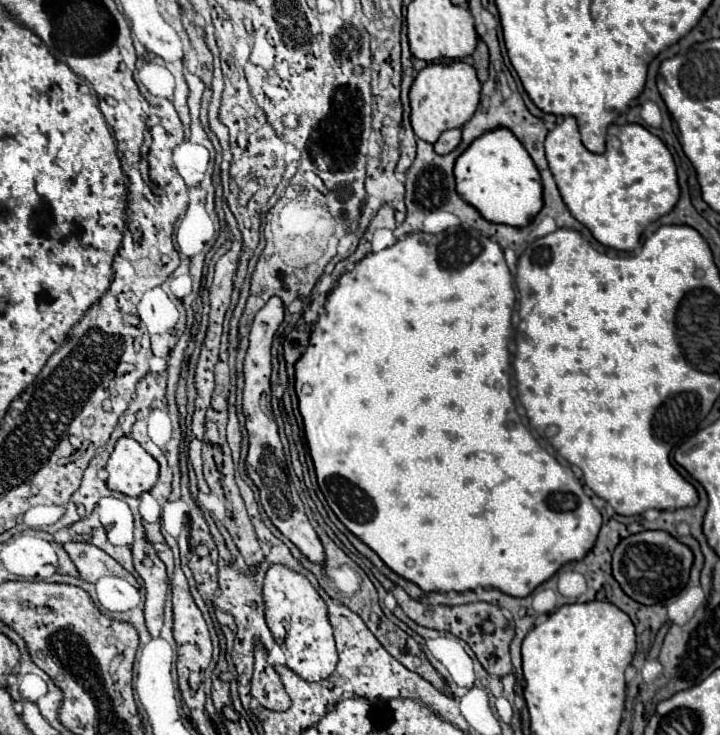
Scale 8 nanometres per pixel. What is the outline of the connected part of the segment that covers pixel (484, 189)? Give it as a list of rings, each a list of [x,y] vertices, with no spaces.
[[[495,128],[475,138],[455,160],[453,174],[459,198],[473,206],[481,218],[491,224],[525,228],[543,208],[543,184],[539,170],[517,136],[507,128]]]

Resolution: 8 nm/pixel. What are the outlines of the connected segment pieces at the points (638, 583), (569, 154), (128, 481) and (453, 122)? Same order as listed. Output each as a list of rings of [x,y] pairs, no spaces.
[[[645,530],[633,536],[627,536],[619,542],[613,554],[613,576],[621,584],[623,592],[637,600],[639,604],[657,604],[675,594],[679,594],[687,580],[689,568],[693,564],[691,550],[673,538],[667,532]]]
[[[563,117],[547,134],[545,154],[569,212],[585,224],[593,238],[615,250],[635,250],[647,224],[671,212],[679,200],[675,162],[665,144],[639,124],[611,124],[607,152],[589,152],[577,132],[575,118]]]
[[[119,438],[115,444],[115,450],[109,456],[109,462],[105,466],[109,478],[107,478],[107,488],[121,492],[125,496],[139,496],[147,490],[153,488],[153,484],[157,482],[159,476],[159,464],[155,462],[155,458],[151,454],[147,454],[139,442],[135,442],[133,438]]]
[[[453,60],[449,64],[425,66],[417,74],[409,90],[409,104],[411,104],[409,120],[415,136],[433,144],[441,132],[449,128],[461,128],[465,122],[471,120],[479,104],[479,92],[481,92],[481,84],[477,80],[475,68],[465,62]]]

